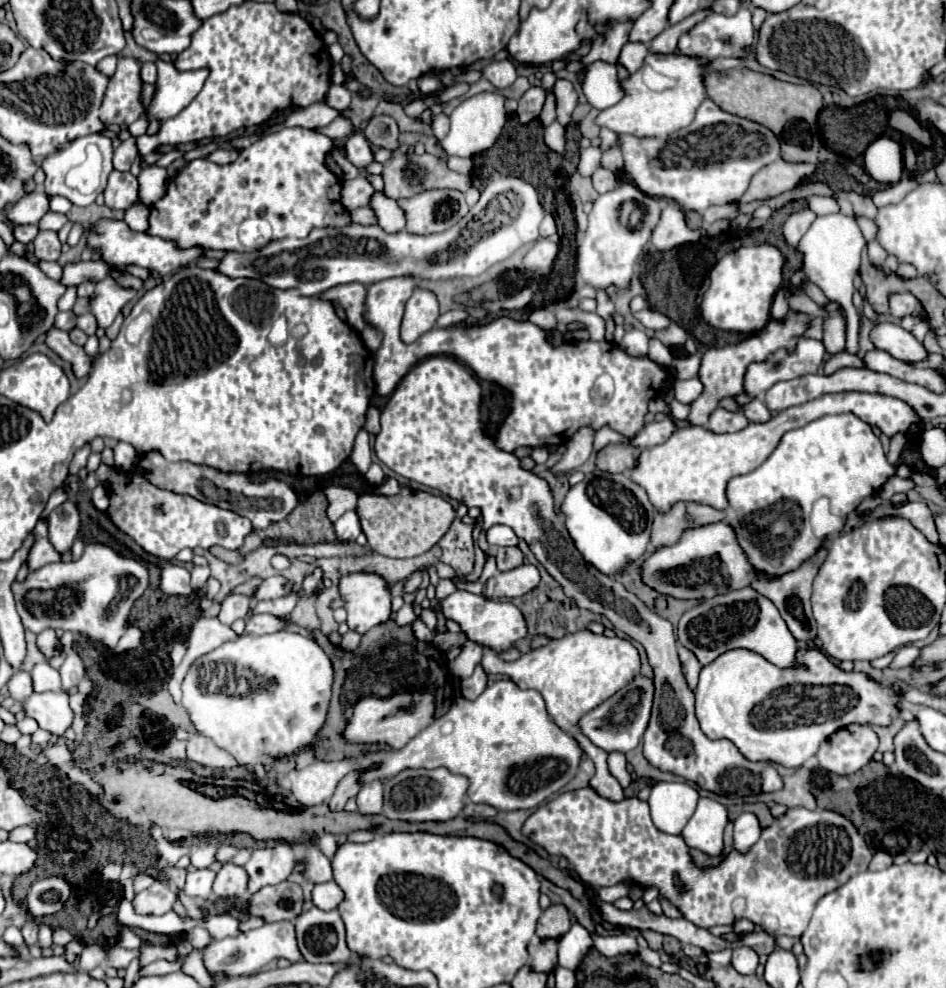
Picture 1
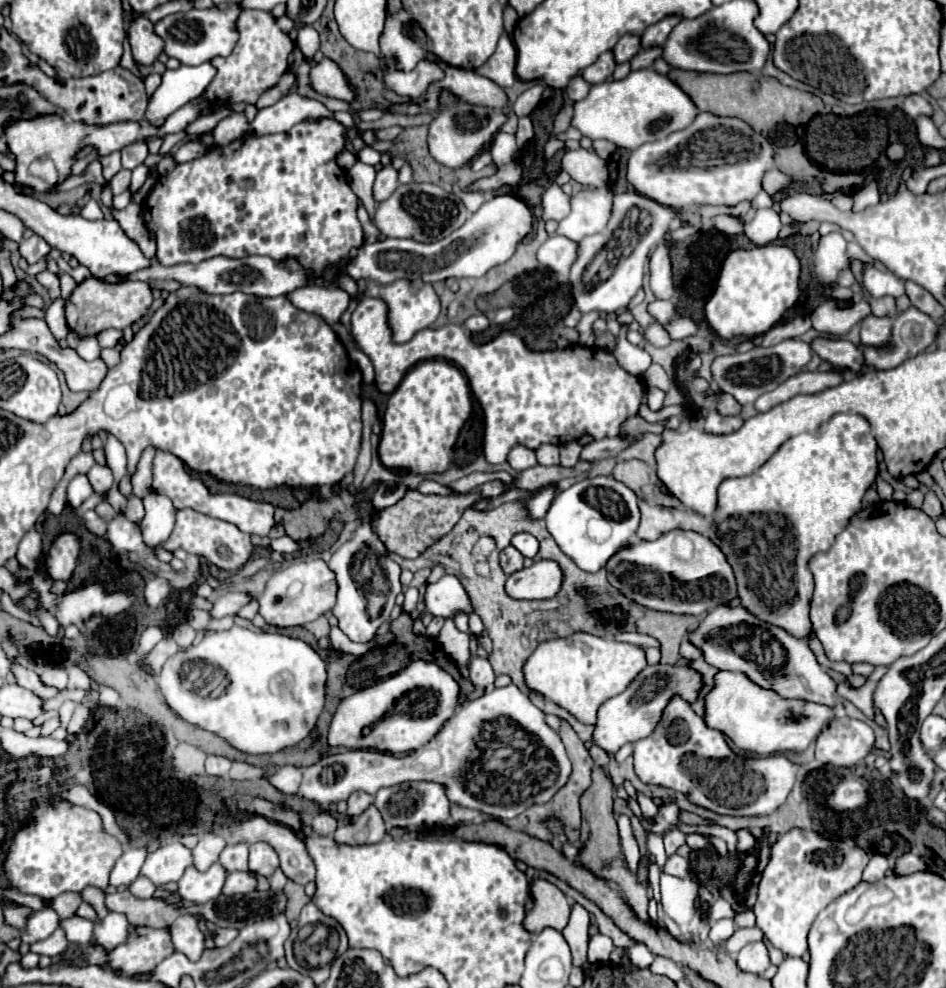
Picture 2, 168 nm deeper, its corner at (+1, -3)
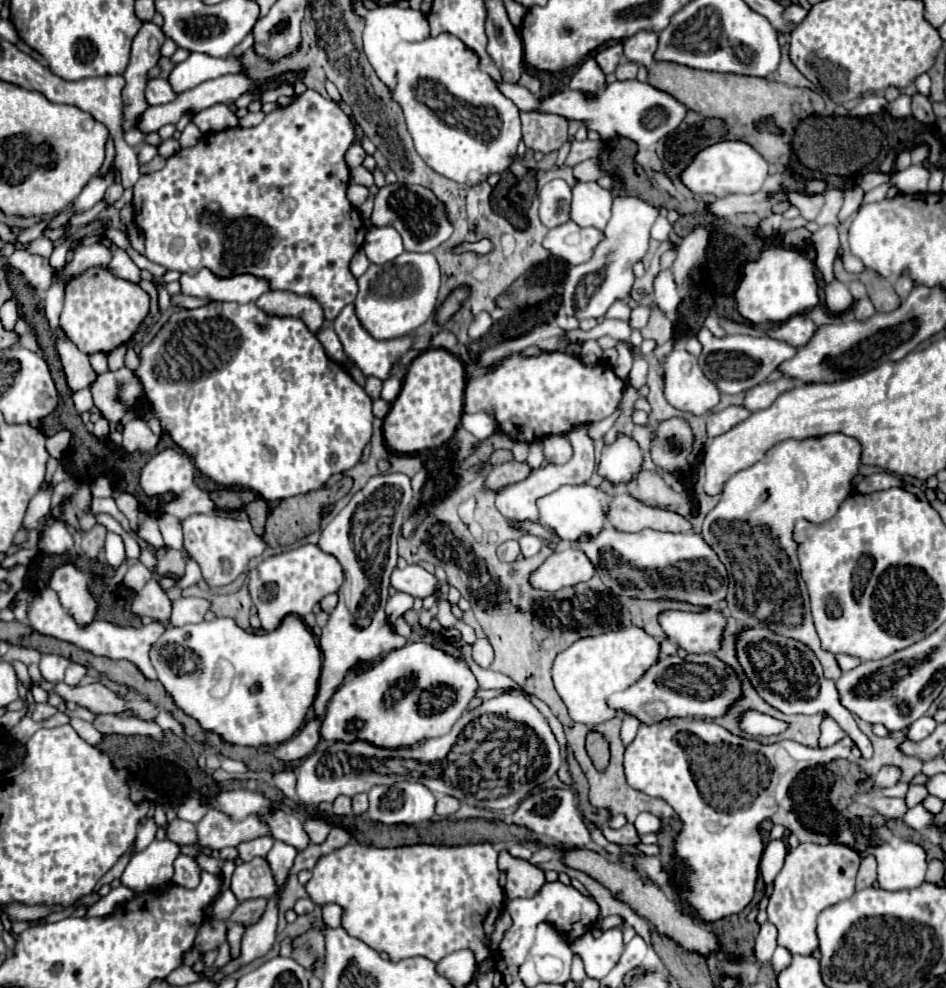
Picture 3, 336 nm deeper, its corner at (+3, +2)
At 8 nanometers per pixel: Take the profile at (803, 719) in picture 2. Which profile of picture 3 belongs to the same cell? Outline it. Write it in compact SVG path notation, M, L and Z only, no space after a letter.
M746 710L740 716L740 730L744 734L748 734L750 738L782 734L786 728L788 728L788 722L778 720L778 718L772 718L768 714L758 712L758 710Z

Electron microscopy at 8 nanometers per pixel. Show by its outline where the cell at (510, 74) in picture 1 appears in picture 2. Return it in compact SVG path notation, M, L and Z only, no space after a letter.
M504 33L498 41L496 53L482 69L476 69L476 73L482 73L484 77L490 77L500 87L512 87L516 81L516 47L514 41Z

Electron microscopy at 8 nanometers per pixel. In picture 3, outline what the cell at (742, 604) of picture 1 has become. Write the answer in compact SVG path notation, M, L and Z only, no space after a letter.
M742 628L736 636L736 658L748 676L754 690L764 702L780 710L782 714L828 714L832 716L846 734L856 740L864 758L872 758L872 744L866 734L854 722L854 716L848 708L840 704L840 694L836 692L836 682L824 678L822 666L816 660L816 654L798 640L780 636L768 628Z

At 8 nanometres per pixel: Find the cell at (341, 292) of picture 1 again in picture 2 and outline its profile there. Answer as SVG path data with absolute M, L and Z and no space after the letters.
M302 287L296 289L292 293L286 295L288 301L292 301L292 305L296 309L302 309L306 313L314 313L318 317L322 317L328 325L334 325L340 315L348 309L350 297L338 289L338 287Z

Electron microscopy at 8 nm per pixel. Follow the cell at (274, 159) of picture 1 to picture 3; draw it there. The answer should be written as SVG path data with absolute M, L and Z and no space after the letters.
M306 90L304 94L300 94L296 104L292 104L292 106L288 106L284 110L278 108L278 110L266 114L266 118L254 128L236 126L236 128L228 128L228 130L222 130L222 132L204 134L198 140L196 146L180 150L178 154L170 156L162 170L144 174L134 184L134 200L132 200L134 218L136 218L138 228L144 230L146 258L160 264L160 266L164 266L166 270L178 270L178 272L188 272L188 274L196 274L200 268L210 268L218 276L232 276L232 274L252 272L256 276L268 278L272 290L292 290L296 294L314 296L324 306L326 318L334 320L342 312L344 306L354 302L354 298L358 294L356 278L352 276L348 266L350 266L350 260L352 260L354 252L364 242L364 226L362 226L360 214L350 204L350 200L346 198L350 172L348 172L348 166L344 162L344 152L354 144L354 138L356 138L356 130L354 130L352 118L348 118L334 100L326 100L314 90Z

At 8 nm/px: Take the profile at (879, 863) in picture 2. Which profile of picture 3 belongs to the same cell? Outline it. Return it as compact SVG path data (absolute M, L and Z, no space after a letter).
M868 854L862 858L858 878L856 878L856 890L862 890L862 888L874 886L874 884L876 884L876 858L872 854Z

